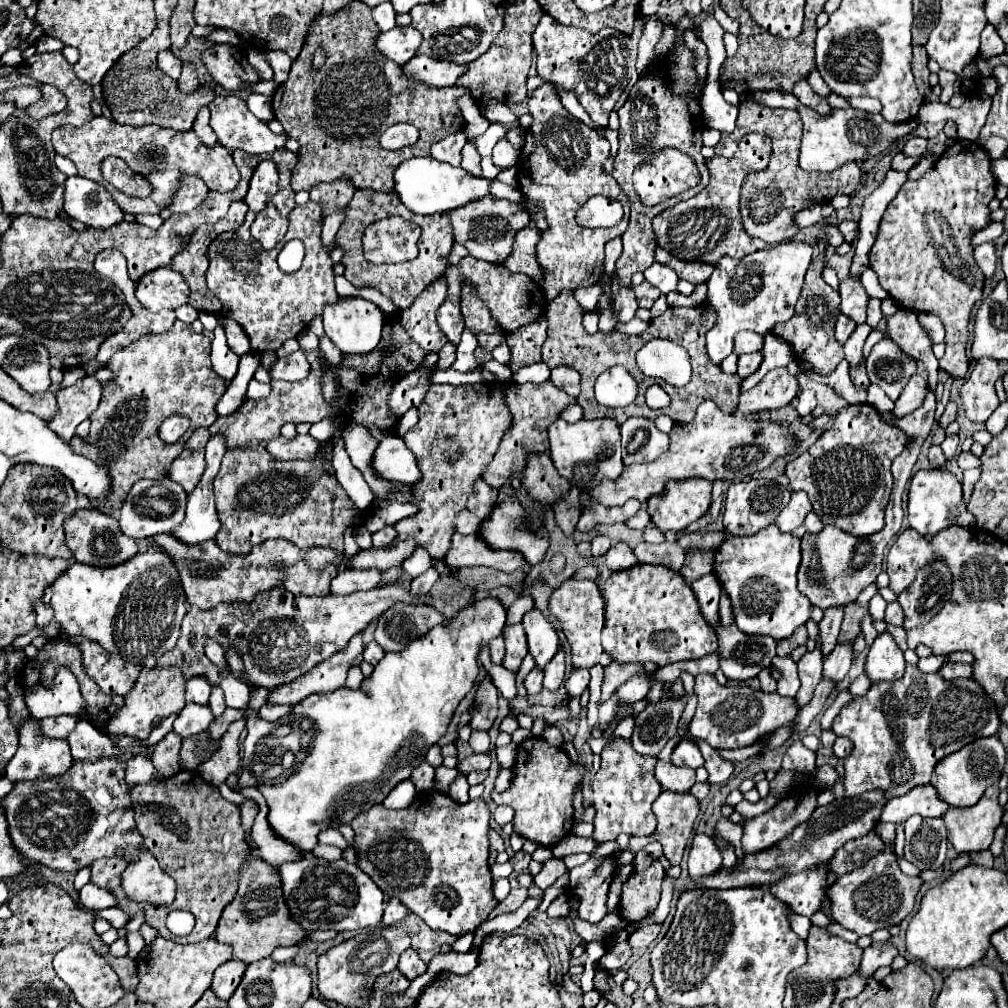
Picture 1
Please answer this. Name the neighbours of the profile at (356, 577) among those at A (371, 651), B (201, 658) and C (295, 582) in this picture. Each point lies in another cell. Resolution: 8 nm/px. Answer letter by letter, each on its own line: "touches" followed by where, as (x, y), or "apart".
A: apart
B: touches (352, 592)
C: touches (332, 578)

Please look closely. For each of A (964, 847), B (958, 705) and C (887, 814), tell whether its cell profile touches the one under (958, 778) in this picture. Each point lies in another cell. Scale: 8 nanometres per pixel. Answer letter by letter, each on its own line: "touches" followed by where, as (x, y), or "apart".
A: touches (977, 801)
B: touches (956, 752)
C: touches (939, 795)

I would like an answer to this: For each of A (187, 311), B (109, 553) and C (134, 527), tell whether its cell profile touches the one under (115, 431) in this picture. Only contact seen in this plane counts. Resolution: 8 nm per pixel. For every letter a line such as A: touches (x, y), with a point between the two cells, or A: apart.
A: touches (183, 321)
B: touches (98, 511)
C: touches (132, 485)

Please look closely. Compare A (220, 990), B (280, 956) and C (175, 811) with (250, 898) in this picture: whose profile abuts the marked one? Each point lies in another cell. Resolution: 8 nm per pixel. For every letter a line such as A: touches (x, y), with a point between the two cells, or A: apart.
A: touches (240, 960)
B: touches (282, 946)
C: touches (234, 894)

